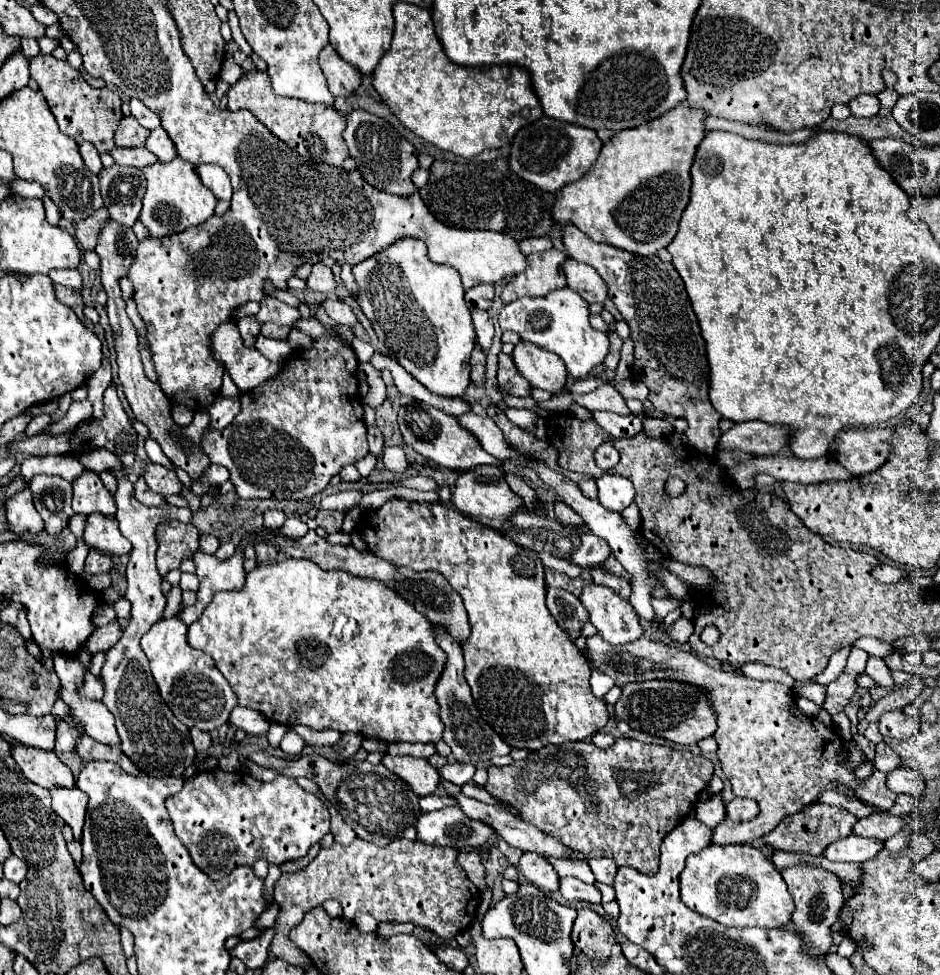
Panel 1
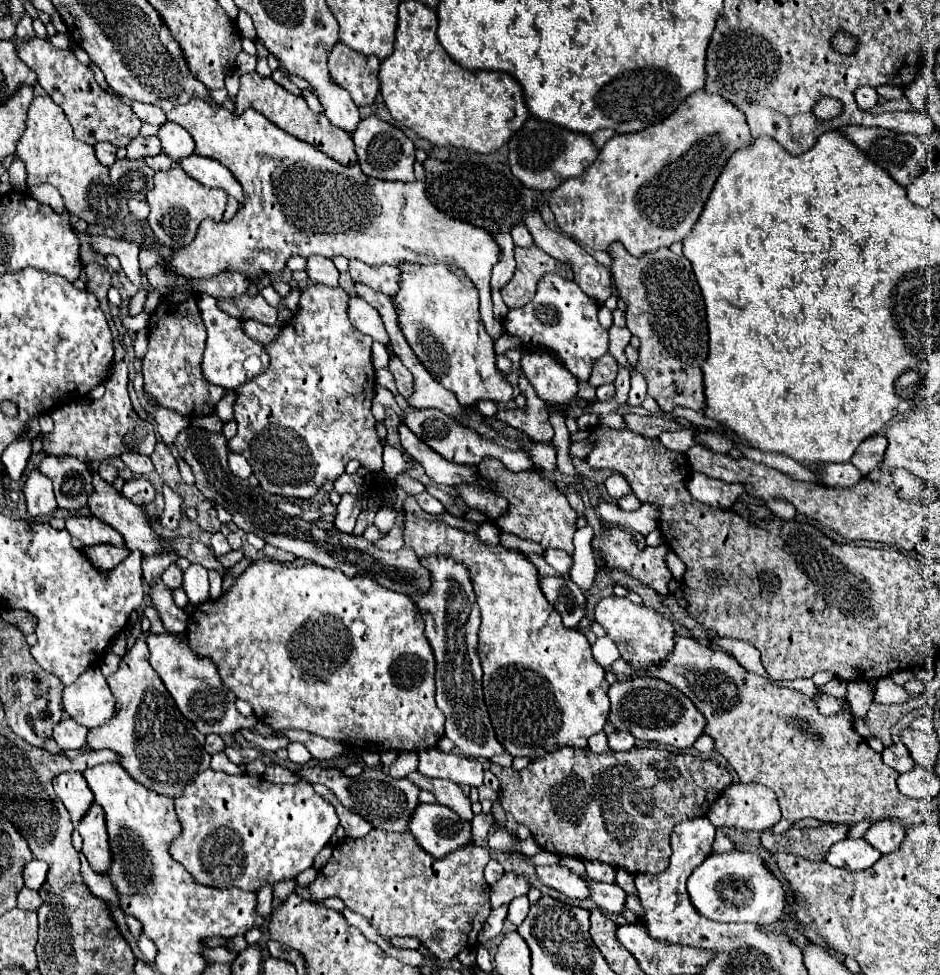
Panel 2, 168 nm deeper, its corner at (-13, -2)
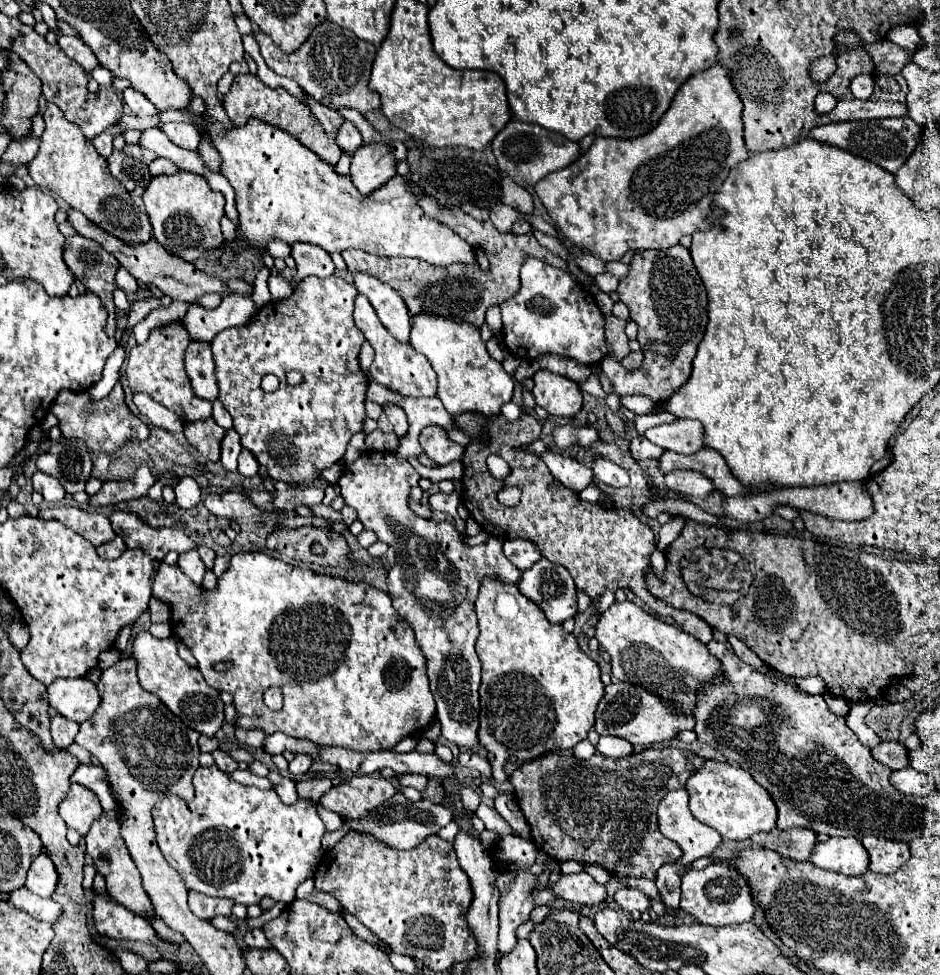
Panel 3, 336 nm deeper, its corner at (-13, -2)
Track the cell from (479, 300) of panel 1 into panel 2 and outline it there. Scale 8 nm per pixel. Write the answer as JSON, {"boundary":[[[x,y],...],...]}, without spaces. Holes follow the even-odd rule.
{"boundary":[[[493,234],[497,236],[497,242],[501,244],[501,262],[493,268],[493,276],[491,276],[491,288],[493,290],[501,290],[505,284],[509,284],[509,280],[515,274],[515,260],[513,260],[513,240],[511,234]]]}

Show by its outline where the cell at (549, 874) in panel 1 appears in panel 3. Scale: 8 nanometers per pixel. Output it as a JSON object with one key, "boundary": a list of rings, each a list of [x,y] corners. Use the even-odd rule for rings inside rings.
{"boundary":[[[587,872],[561,876],[561,880],[553,886],[553,892],[563,900],[581,906],[597,906],[607,896],[605,886],[597,884]]]}

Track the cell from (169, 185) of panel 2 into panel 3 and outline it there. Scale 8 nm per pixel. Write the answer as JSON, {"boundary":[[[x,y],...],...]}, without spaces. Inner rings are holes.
{"boundary":[[[179,170],[171,176],[155,176],[143,192],[145,210],[153,224],[153,236],[171,254],[193,262],[223,244],[219,220],[225,216],[225,198],[209,188],[199,174]]]}

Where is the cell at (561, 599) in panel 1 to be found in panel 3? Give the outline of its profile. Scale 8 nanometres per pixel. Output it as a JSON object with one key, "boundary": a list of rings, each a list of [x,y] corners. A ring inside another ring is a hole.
{"boundary":[[[545,558],[521,574],[519,592],[535,602],[549,622],[561,624],[577,612],[577,590],[569,572]]]}

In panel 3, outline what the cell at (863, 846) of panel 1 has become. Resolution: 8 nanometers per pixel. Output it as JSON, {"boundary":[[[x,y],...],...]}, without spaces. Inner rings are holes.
{"boundary":[[[829,838],[813,846],[809,862],[823,870],[841,872],[847,876],[865,874],[869,864],[869,854],[865,852],[861,840],[857,838]]]}

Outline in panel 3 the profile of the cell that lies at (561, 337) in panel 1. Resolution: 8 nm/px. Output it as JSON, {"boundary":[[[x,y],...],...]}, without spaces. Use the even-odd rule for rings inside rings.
{"boundary":[[[527,256],[521,264],[521,288],[515,296],[499,304],[503,318],[503,342],[511,352],[525,352],[529,358],[559,354],[575,358],[585,366],[599,364],[609,352],[605,344],[605,316],[595,296],[581,286],[571,272]]]}

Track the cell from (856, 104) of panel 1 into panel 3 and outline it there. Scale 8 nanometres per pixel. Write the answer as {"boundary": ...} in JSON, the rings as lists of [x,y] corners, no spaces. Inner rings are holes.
{"boundary":[[[859,74],[859,76],[855,76],[855,78],[851,80],[851,84],[849,84],[849,90],[851,90],[851,94],[853,94],[855,98],[867,100],[867,98],[871,96],[871,92],[873,92],[873,76],[869,76],[869,74]]]}

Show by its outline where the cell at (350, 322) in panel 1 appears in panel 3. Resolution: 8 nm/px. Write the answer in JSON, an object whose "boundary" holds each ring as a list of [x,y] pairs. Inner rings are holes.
{"boundary":[[[363,294],[355,296],[353,318],[355,318],[355,326],[365,334],[365,340],[375,350],[375,360],[373,360],[373,364],[369,368],[375,382],[379,382],[381,386],[397,392],[403,398],[435,396],[435,392],[437,392],[437,376],[435,376],[435,370],[431,368],[429,360],[423,354],[419,354],[411,344],[399,342],[393,334],[389,334],[389,330],[381,324],[381,320],[377,318],[373,306],[369,304],[369,300]]]}

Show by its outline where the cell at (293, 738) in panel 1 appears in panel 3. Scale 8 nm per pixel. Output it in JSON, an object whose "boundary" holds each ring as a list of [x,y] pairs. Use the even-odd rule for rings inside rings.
{"boundary":[[[297,754],[295,760],[289,764],[289,772],[293,776],[301,776],[301,774],[305,774],[309,770],[311,764],[313,764],[313,760],[307,754]]]}

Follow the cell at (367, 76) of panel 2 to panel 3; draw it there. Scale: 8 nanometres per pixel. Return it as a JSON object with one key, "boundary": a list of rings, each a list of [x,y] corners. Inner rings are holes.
{"boundary":[[[325,20],[313,28],[301,48],[287,54],[283,52],[265,32],[259,28],[255,30],[255,40],[261,48],[261,56],[265,58],[267,66],[279,74],[293,78],[299,86],[319,104],[339,110],[339,108],[353,108],[361,110],[361,114],[373,112],[379,108],[379,96],[369,90],[369,72],[375,60],[375,46],[359,40],[351,30],[337,26],[331,20]]]}

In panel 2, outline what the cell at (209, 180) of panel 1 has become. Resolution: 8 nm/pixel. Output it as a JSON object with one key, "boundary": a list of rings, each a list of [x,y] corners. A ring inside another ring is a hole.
{"boundary":[[[189,156],[185,160],[179,162],[181,168],[195,180],[199,180],[203,186],[207,188],[221,188],[225,190],[229,196],[243,200],[243,188],[241,184],[235,180],[235,176],[217,160],[205,158],[205,156]]]}

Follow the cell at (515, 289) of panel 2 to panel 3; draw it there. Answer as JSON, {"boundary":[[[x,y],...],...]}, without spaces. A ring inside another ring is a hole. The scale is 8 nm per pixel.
{"boundary":[[[417,196],[417,204],[423,208],[427,216],[433,220],[439,220],[441,224],[449,226],[453,232],[457,232],[465,242],[469,242],[477,254],[477,246],[483,248],[483,252],[489,258],[489,270],[481,270],[479,262],[473,264],[463,264],[455,262],[449,266],[433,266],[427,264],[425,260],[419,258],[385,258],[385,256],[375,256],[365,250],[343,250],[341,256],[347,262],[347,270],[359,270],[359,272],[369,272],[371,276],[377,276],[385,284],[389,284],[395,292],[399,292],[405,300],[405,306],[409,310],[409,316],[415,314],[431,314],[431,316],[445,316],[453,318],[455,322],[467,322],[473,326],[483,326],[485,322],[485,312],[487,308],[505,302],[513,292],[519,288],[519,266],[525,256],[537,256],[539,260],[545,260],[547,264],[553,264],[561,270],[567,270],[567,262],[561,260],[557,254],[549,252],[543,248],[533,232],[527,234],[513,234],[513,232],[499,232],[491,220],[475,220],[473,216],[465,214],[461,208],[443,208],[433,196]]]}

